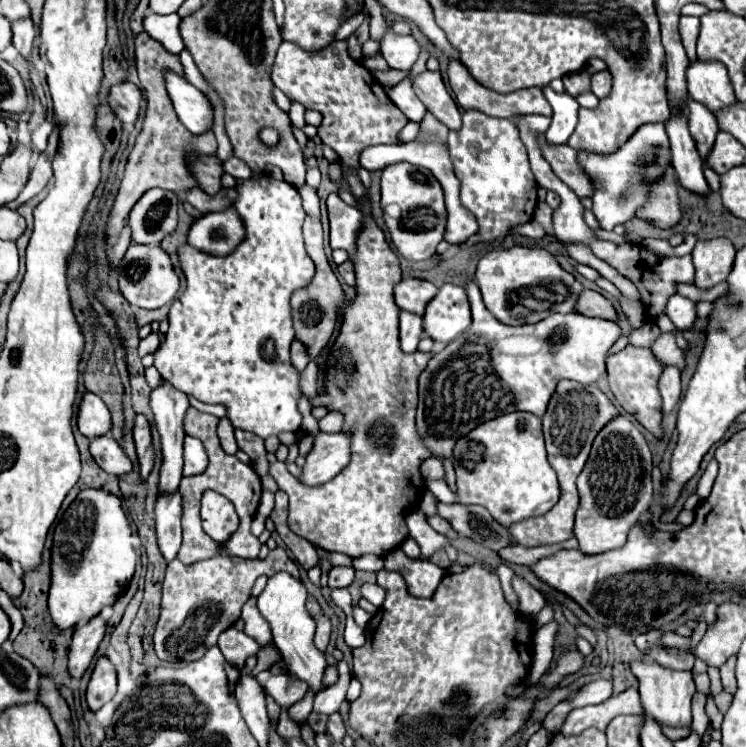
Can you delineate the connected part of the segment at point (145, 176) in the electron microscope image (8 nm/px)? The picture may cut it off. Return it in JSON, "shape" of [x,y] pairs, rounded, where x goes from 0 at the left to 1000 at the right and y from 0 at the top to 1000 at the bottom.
{"shape":[[[196,41],[185,44],[180,50],[182,60],[182,84],[185,84],[185,100],[188,100],[188,116],[193,122],[193,130],[198,135],[196,157],[193,157],[193,170],[185,181],[185,189],[172,210],[169,232],[161,248],[161,256],[153,269],[153,280],[147,285],[147,296],[142,304],[142,317],[145,317],[145,344],[147,352],[155,357],[161,347],[166,344],[172,328],[177,325],[174,315],[174,301],[172,301],[172,288],[177,277],[185,272],[185,266],[204,250],[225,253],[225,256],[255,256],[260,250],[268,250],[260,232],[255,229],[255,207],[290,207],[290,186],[284,181],[263,183],[247,173],[241,159],[236,157],[236,149],[231,143],[231,135],[223,122],[223,95],[231,95],[241,103],[247,103],[247,90],[241,84],[241,76],[233,71],[225,71],[214,55],[206,55]]]}

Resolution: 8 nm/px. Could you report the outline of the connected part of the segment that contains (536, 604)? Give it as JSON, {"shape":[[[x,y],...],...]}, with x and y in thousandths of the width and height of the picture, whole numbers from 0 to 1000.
{"shape":[[[689,770],[689,775],[686,775],[686,788],[697,805],[697,821],[702,821],[708,826],[718,823],[732,807],[732,802],[708,778],[702,778],[694,770]]]}

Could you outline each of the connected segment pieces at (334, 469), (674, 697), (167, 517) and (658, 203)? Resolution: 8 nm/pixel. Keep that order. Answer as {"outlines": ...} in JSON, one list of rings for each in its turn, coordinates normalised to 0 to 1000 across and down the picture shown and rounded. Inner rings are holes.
{"outlines":[[[[410,537],[402,539],[402,550],[408,553],[408,569],[405,569],[405,577],[408,580],[416,580],[421,582],[421,598],[416,601],[413,612],[410,612],[410,622],[408,622],[408,636],[402,639],[405,647],[410,649],[429,649],[429,647],[437,647],[442,644],[445,639],[450,639],[466,620],[469,620],[469,593],[472,593],[472,580],[464,580],[464,577],[456,577],[456,580],[434,580],[426,569],[424,569],[424,561],[418,558],[418,548]]],[[[850,885],[847,898],[858,914],[855,922],[858,922],[858,936],[861,936],[866,960],[874,960],[882,971],[890,971],[890,973],[914,973],[914,976],[928,973],[925,936],[933,920],[925,898],[901,898],[882,888],[866,888],[866,885]]],[[[217,660],[209,671],[209,716],[223,751],[231,751],[244,727],[244,668],[241,660]]],[[[901,226],[895,232],[890,232],[890,242],[885,242],[885,248],[879,248],[871,269],[861,280],[855,280],[853,288],[874,296],[877,301],[890,304],[890,307],[895,307],[912,296],[906,237],[903,237]]]]}

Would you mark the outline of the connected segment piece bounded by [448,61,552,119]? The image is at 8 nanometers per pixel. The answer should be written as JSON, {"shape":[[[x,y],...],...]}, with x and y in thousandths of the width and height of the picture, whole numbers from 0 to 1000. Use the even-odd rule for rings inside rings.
{"shape":[[[606,82],[601,87],[601,106],[603,106],[603,116],[611,127],[611,135],[619,146],[643,146],[646,151],[657,154],[657,157],[689,157],[689,154],[710,154],[710,151],[724,151],[724,154],[740,154],[740,146],[727,124],[724,116],[708,116],[708,119],[694,119],[689,124],[681,127],[670,127],[665,122],[657,122],[651,116],[646,116],[643,111],[638,111],[633,106],[633,100],[627,98],[627,92],[622,87],[617,87],[614,82]]]}

